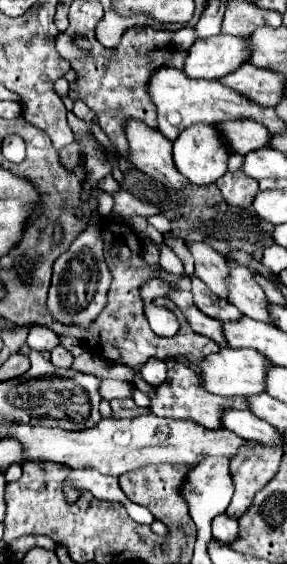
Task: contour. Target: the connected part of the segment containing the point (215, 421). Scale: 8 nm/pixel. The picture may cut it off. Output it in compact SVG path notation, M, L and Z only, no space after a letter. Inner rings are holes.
M175 364L169 370L169 380L161 386L157 386L155 396L151 398L151 412L157 416L165 416L165 418L189 418L195 420L197 424L205 426L205 428L221 428L221 412L227 408L237 408L237 410L249 410L249 404L245 398L223 398L223 396L215 396L211 392L207 392L197 376L193 368L187 368L183 364Z

